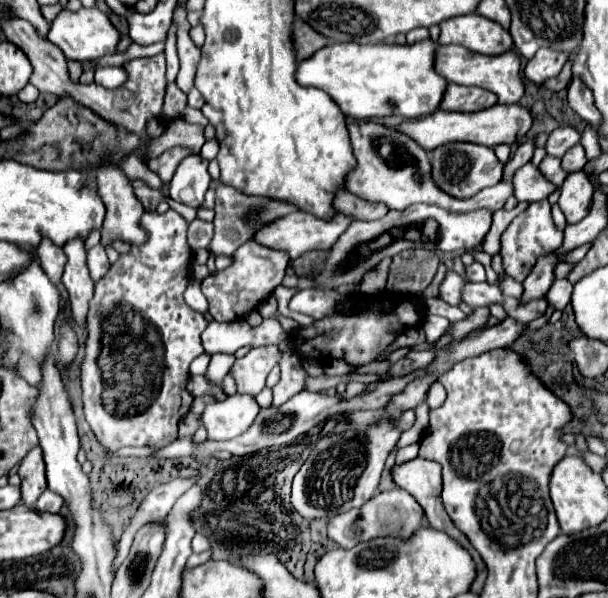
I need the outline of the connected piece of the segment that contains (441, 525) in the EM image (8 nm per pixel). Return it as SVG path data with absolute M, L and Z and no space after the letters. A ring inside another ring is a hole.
M413 458L403 464L395 464L391 470L393 482L407 490L425 510L425 516L431 528L449 534L451 538L459 540L459 544L475 554L473 546L469 544L467 536L455 528L451 518L447 516L443 502L441 502L441 466L437 462L429 462L423 458Z

